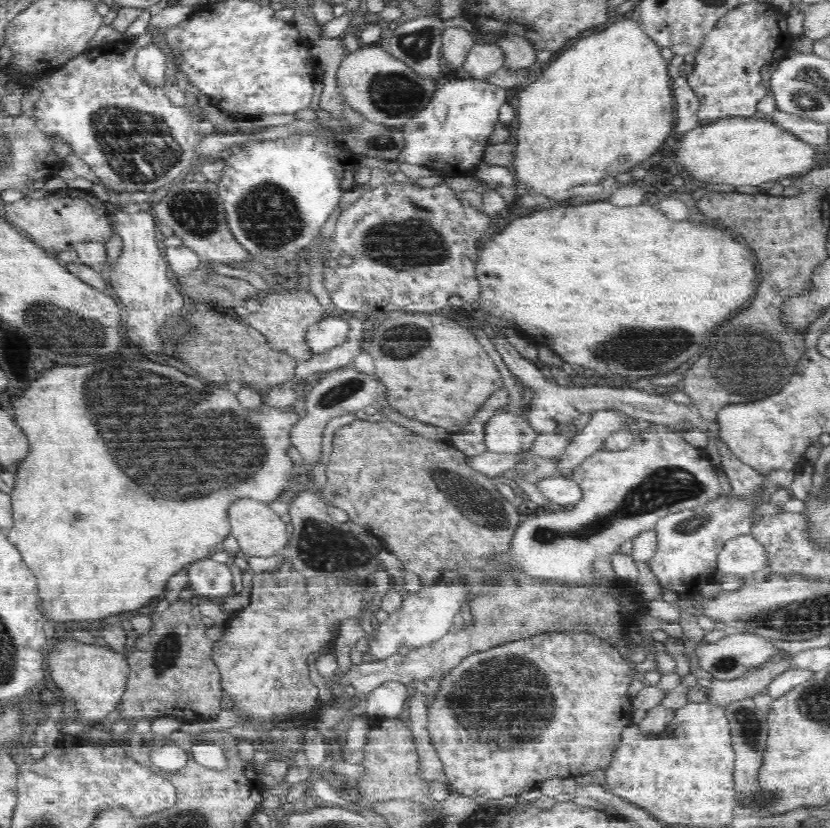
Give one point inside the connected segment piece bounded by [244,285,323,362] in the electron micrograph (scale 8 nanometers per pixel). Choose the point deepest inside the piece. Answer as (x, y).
(283, 317)

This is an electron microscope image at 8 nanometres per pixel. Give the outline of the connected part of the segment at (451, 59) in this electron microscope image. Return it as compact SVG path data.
M461 18L459 23L460 25L457 26L444 26L442 32L440 32L445 59L454 72L460 68L462 60L466 58L465 54L468 54L470 46L474 44L474 38L472 38L472 34L468 31L468 24Z

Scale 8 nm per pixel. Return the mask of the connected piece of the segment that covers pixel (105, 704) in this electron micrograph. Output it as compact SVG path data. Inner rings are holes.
M72 639L51 646L47 654L48 680L63 689L74 702L76 721L86 728L101 721L122 702L131 669L124 654L106 647L75 642Z

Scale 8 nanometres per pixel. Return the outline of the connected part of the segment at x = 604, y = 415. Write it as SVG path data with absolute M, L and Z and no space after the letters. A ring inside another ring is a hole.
M615 411L594 413L584 429L577 432L566 444L566 448L556 457L555 472L557 472L557 476L571 478L582 462L600 449L604 438L619 428L622 422L628 421L627 417L619 417Z

